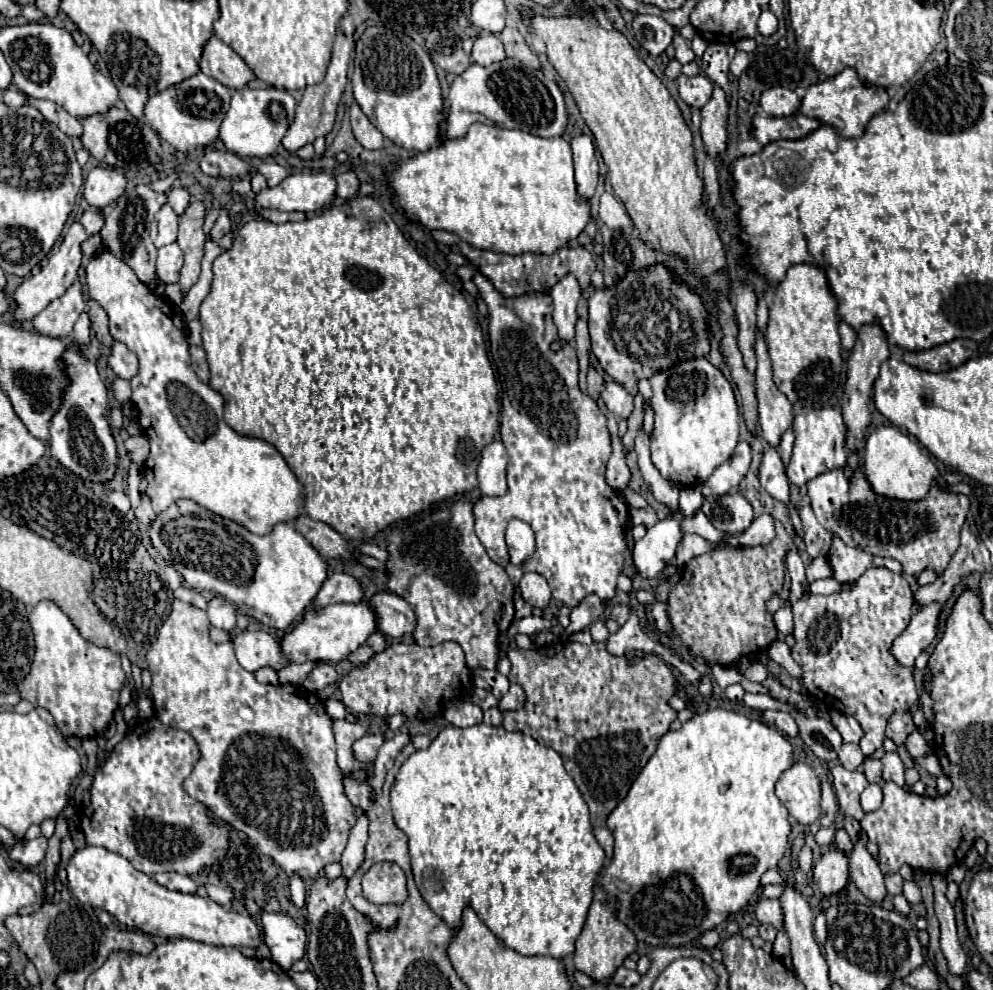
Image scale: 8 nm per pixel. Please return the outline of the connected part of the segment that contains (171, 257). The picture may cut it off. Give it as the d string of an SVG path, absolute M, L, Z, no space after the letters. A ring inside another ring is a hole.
M168 244L158 250L158 262L156 262L156 276L164 284L174 284L180 278L182 270L182 250L178 244Z

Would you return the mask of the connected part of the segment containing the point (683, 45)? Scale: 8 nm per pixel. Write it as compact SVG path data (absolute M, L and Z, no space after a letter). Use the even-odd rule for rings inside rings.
M676 30L676 34L674 34L672 44L674 44L676 58L680 60L680 64L688 64L688 62L692 62L692 60L694 60L694 52L692 52L692 48L690 48L690 40L682 38L678 30Z

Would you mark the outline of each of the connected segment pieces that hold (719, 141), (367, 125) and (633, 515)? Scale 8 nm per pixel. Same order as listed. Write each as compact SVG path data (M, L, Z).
M714 86L712 98L702 108L702 128L700 128L710 158L718 158L718 154L726 150L726 140L728 140L726 114L728 114L726 92L720 86Z
M354 102L350 106L350 124L352 124L352 132L356 136L356 140L368 148L368 150L376 150L382 148L382 132L366 118L366 114L360 110L360 106Z
M646 508L646 510L630 510L630 522L632 526L638 526L638 524L644 524L644 526L652 526L658 522L658 516L654 512L654 508Z

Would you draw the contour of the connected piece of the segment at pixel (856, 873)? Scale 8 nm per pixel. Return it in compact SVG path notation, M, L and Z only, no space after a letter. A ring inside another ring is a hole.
M858 832L856 840L854 840L854 850L850 854L850 880L872 902L880 904L884 900L884 896L886 896L884 876L878 868L878 862L874 860L874 856L868 852L862 832Z

